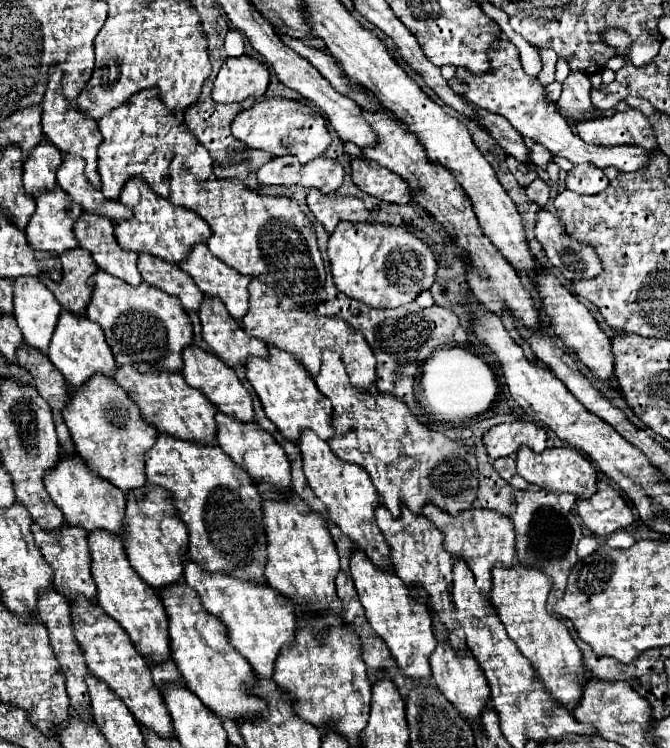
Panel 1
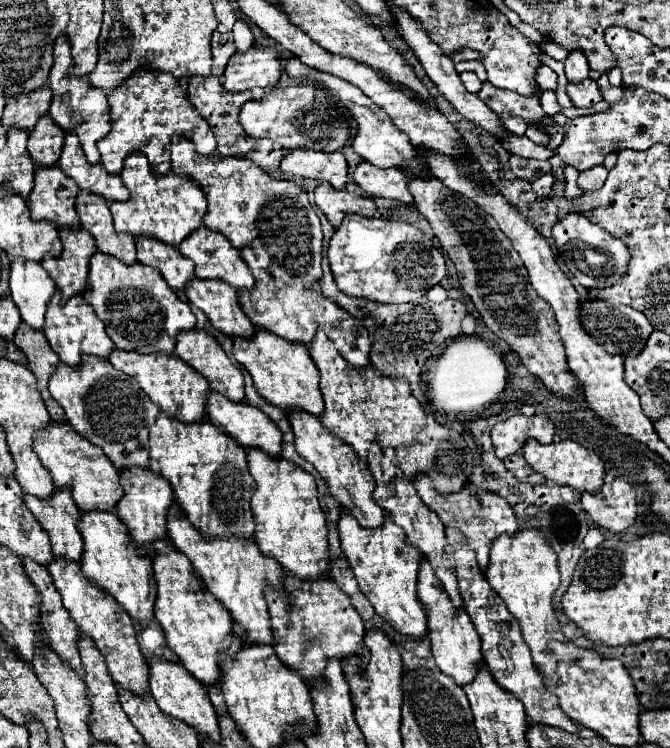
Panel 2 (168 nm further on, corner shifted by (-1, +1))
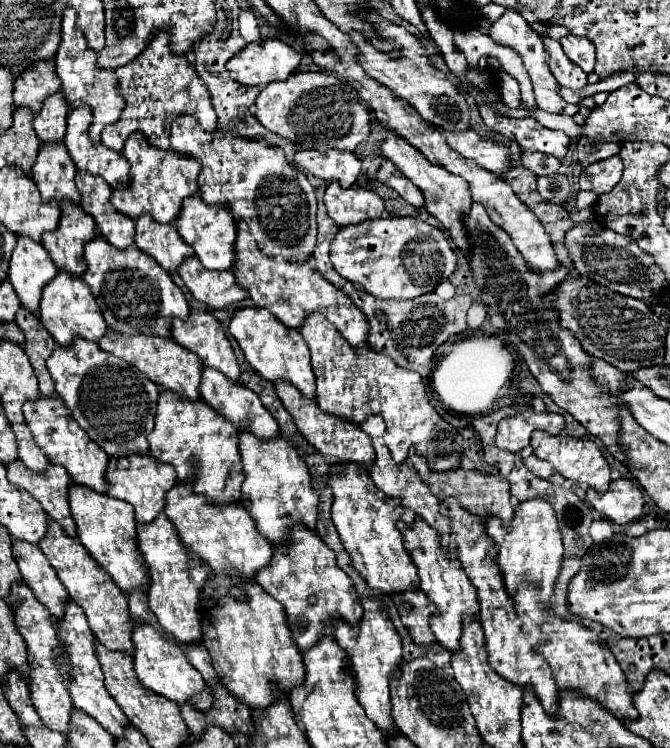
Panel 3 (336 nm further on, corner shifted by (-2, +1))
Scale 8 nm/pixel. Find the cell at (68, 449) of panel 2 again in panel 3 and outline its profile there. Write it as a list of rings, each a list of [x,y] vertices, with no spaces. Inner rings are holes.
[[[40,396],[34,402],[26,402],[24,404],[24,418],[26,424],[34,436],[34,442],[38,444],[38,448],[46,454],[46,458],[52,464],[64,466],[72,478],[74,484],[78,486],[86,486],[94,492],[106,494],[108,490],[108,480],[106,480],[106,468],[108,468],[108,454],[88,438],[88,434],[78,426],[78,422],[72,418],[70,410],[64,406],[64,402],[58,396],[52,398],[44,398]]]

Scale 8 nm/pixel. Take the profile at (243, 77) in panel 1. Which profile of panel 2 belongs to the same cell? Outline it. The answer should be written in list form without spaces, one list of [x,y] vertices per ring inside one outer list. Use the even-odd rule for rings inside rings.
[[[251,46],[247,52],[237,52],[223,74],[227,92],[245,92],[255,86],[273,88],[281,76],[283,54],[263,46]]]

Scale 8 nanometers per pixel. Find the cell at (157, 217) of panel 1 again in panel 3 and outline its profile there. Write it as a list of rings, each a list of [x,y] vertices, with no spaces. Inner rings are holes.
[[[138,132],[126,140],[122,154],[130,162],[130,184],[122,192],[112,192],[110,202],[114,208],[132,220],[140,218],[142,214],[150,214],[160,224],[174,224],[180,216],[182,200],[198,194],[200,162],[180,156],[174,150],[152,148]]]

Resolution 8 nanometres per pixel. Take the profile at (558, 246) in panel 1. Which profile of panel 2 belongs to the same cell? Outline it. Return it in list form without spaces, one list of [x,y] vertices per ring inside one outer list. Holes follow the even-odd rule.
[[[567,214],[553,228],[553,238],[561,260],[569,268],[571,276],[579,280],[585,288],[609,288],[617,284],[629,266],[629,248],[623,240],[617,240],[597,224],[591,224],[583,214]]]

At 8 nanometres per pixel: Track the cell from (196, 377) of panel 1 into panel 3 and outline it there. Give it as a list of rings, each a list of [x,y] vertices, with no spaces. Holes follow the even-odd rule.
[[[190,310],[188,320],[172,322],[172,338],[186,350],[200,356],[204,366],[220,370],[230,380],[240,380],[240,368],[232,346],[220,326],[220,322],[206,310]]]

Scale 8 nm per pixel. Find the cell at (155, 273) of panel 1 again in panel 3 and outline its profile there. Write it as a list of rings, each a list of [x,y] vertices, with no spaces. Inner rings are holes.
[[[150,216],[136,220],[136,246],[152,256],[160,268],[166,272],[178,270],[178,266],[194,256],[192,248],[178,236],[178,230],[172,224],[154,224]]]

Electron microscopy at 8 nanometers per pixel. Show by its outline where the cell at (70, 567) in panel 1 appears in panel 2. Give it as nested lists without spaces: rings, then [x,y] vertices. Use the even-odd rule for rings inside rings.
[[[69,488],[55,490],[49,500],[41,500],[33,494],[23,494],[21,498],[25,506],[41,522],[41,526],[47,530],[51,538],[53,556],[67,556],[79,562],[83,554],[83,538],[77,530],[81,512],[77,504],[73,504],[73,498],[69,496]]]

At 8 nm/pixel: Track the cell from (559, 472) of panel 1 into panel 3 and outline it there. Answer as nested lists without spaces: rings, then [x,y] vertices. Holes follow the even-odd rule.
[[[536,430],[536,432],[532,432],[530,446],[534,448],[534,454],[540,460],[550,462],[554,466],[554,470],[558,474],[562,474],[564,478],[568,478],[576,484],[582,484],[586,488],[594,488],[596,492],[606,492],[606,488],[610,484],[610,466],[594,442],[582,440],[582,438],[570,438],[570,436],[550,436],[546,432]]]

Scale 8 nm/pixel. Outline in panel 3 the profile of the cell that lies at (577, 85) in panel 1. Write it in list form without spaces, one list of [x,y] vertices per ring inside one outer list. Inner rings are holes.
[[[566,36],[560,40],[566,56],[578,64],[586,74],[590,74],[594,70],[594,44],[590,44],[590,40],[586,38],[578,38],[578,36]]]

